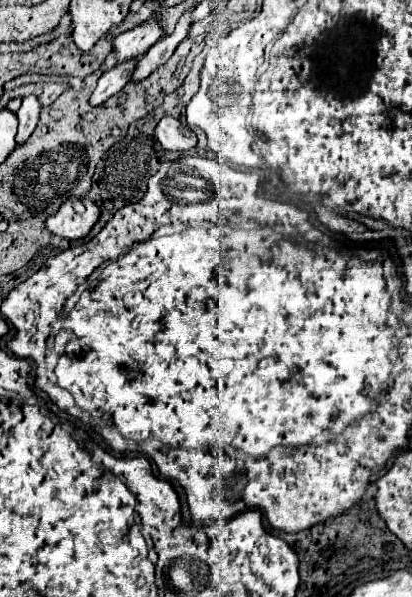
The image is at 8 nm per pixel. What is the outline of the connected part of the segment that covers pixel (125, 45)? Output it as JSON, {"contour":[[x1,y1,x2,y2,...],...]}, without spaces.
{"contour":[[159,17,147,19,139,27,129,29,127,33,121,33,113,41,113,49,119,53,119,63,133,59,133,57,143,57,151,45,155,45,163,37,163,27]]}

